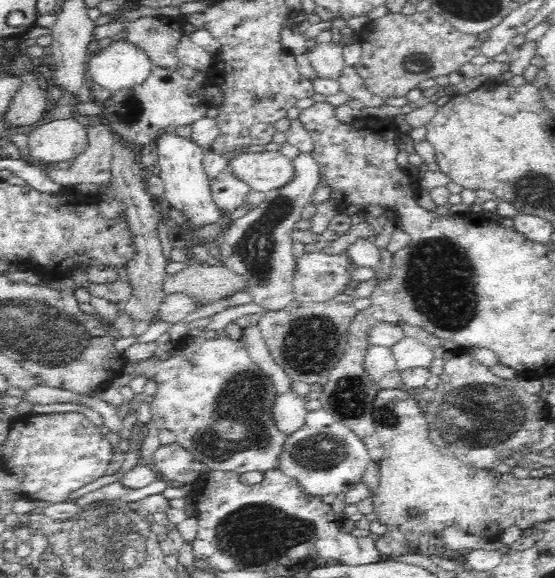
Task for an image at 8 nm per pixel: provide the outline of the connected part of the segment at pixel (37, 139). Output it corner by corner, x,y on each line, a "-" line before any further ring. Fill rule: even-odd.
73,117
47,122
28,135
28,159
49,164
73,160
87,144
87,131

